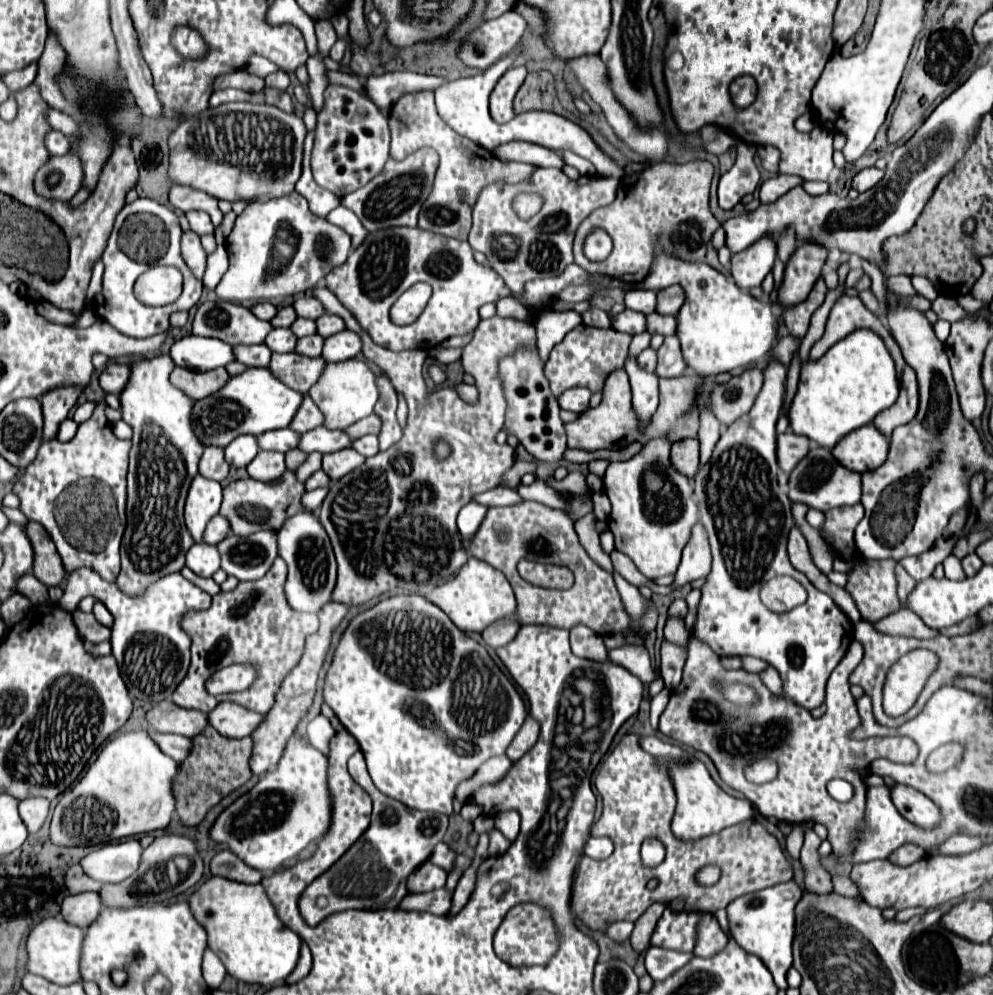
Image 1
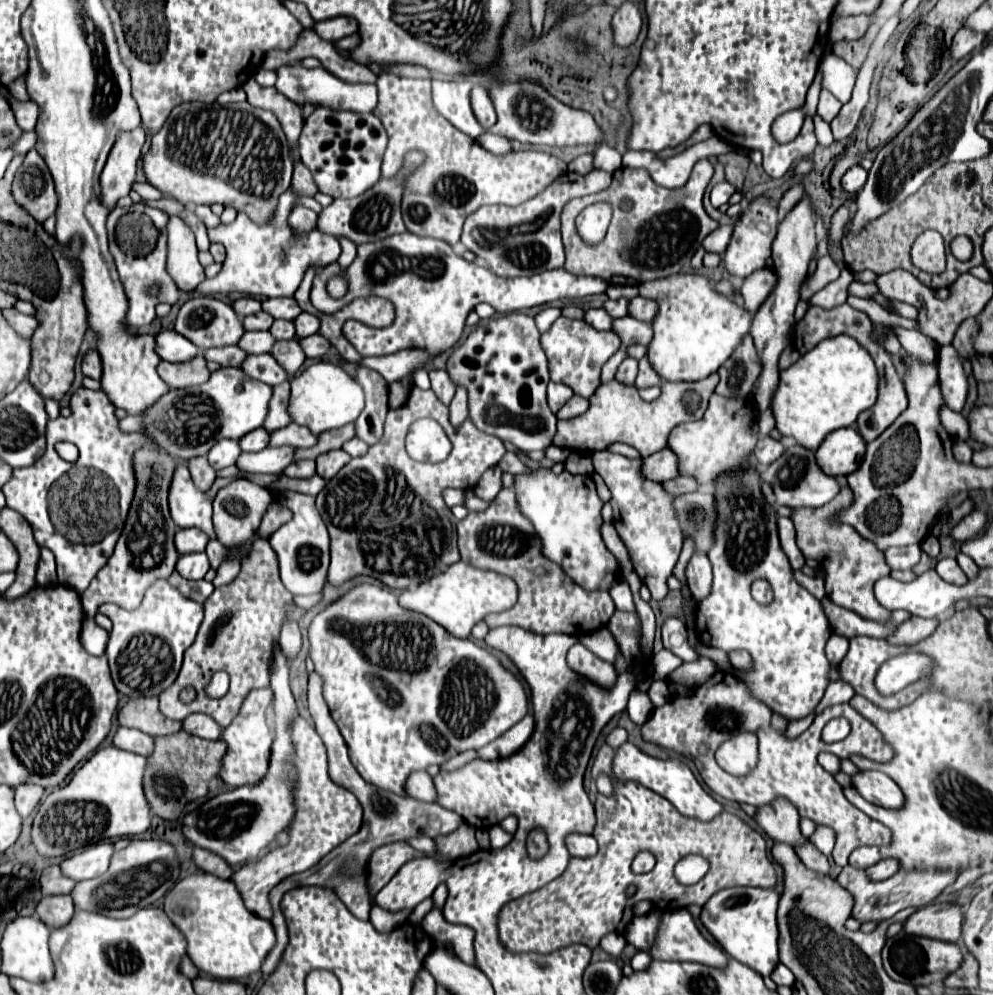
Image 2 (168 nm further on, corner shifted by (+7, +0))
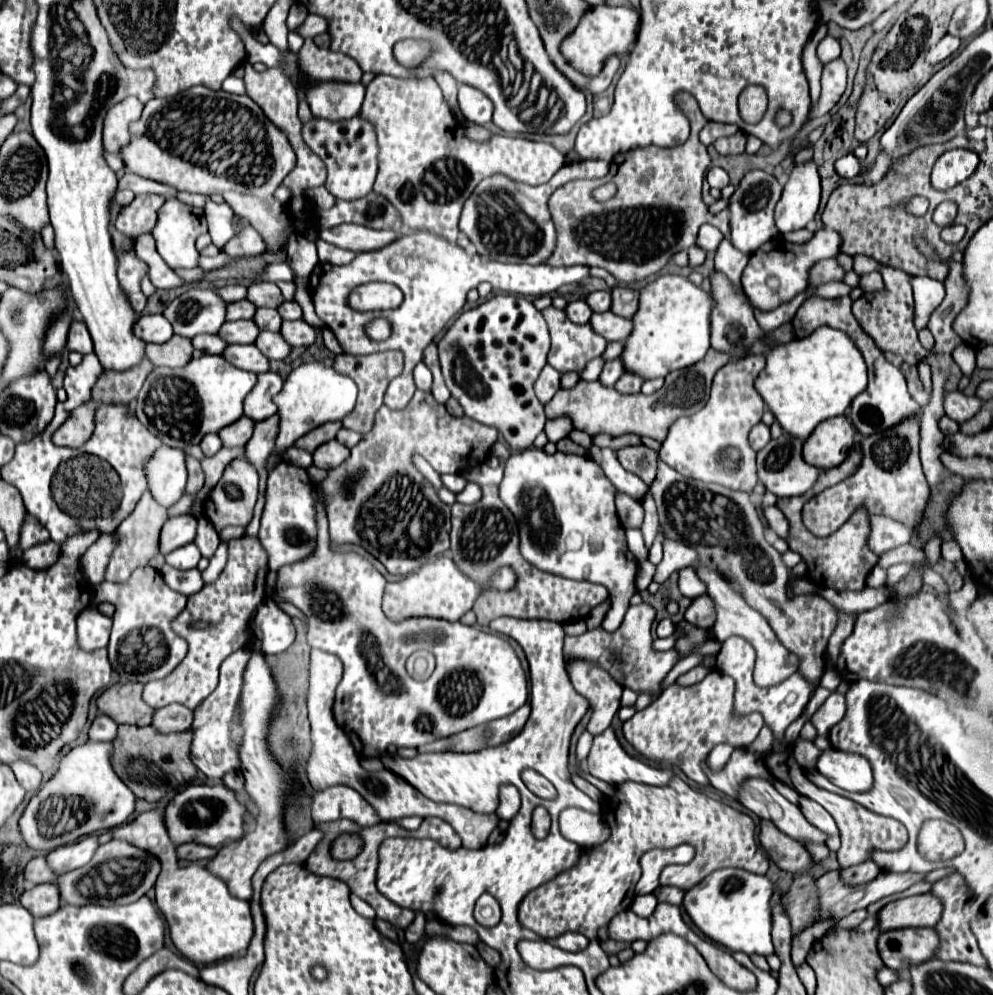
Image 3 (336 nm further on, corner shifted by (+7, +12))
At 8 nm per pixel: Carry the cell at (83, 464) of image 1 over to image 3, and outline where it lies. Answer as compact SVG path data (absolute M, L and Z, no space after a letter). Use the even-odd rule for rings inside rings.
M94 353L86 355L78 367L68 367L64 389L68 399L56 405L56 415L34 443L20 443L14 459L2 467L2 479L14 485L28 513L50 531L50 539L64 545L72 535L98 531L114 533L116 527L134 511L138 499L146 491L146 483L138 489L130 487L130 477L146 477L146 465L164 443L152 435L122 403L104 403L96 407L92 437L78 449L58 447L52 443L54 431L70 417L70 413L92 399L92 389L104 373Z

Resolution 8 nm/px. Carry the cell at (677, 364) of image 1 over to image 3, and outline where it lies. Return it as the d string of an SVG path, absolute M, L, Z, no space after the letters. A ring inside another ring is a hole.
M626 371L622 375L622 379L618 379L618 383L614 387L618 391L622 391L622 393L638 393L640 387L642 387L642 383L644 383L644 379L640 375L636 375L632 371Z

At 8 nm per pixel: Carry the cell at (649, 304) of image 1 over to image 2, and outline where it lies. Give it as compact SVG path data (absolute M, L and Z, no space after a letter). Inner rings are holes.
M608 299L608 301L604 301L602 309L606 309L606 313L610 313L610 317L624 317L624 315L628 315L626 305L628 305L628 299L618 299L618 301Z

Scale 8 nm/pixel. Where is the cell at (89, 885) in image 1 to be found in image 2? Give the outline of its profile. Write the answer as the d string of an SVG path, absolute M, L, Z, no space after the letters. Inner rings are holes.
M50 865L40 875L40 891L42 895L68 895L74 889L76 881L64 877L58 865Z

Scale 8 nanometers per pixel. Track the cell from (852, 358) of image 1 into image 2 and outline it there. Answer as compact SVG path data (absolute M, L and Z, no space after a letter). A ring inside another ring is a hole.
M838 335L838 337L828 337L820 341L812 351L802 355L788 369L780 371L778 387L772 395L772 413L776 419L776 429L780 423L780 433L784 437L794 437L798 445L816 451L830 431L854 425L856 417L862 411L870 409L876 397L878 397L878 373L876 373L876 365L872 357L868 355L864 347L860 347L848 335Z

